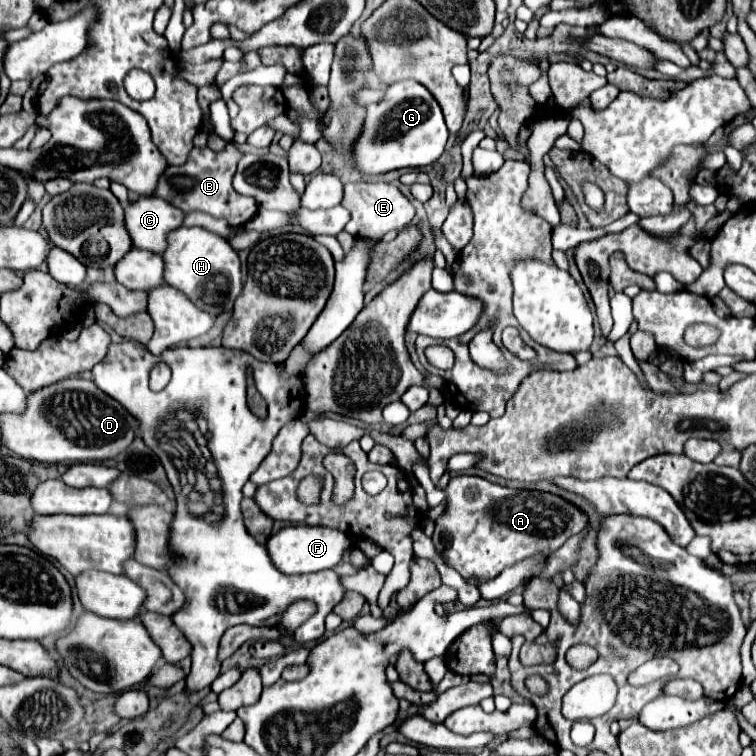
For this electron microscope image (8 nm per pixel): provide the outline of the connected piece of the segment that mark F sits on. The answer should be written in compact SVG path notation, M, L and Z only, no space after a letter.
M288 525L288 527L282 527L276 535L272 535L266 543L272 563L276 565L276 569L280 569L286 575L332 569L342 561L350 545L352 541L348 539L346 533L332 527L322 527L322 525Z

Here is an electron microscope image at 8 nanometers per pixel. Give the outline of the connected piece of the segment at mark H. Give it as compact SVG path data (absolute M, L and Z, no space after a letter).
M180 227L168 235L168 249L162 257L166 263L166 283L186 293L196 307L212 315L232 311L236 297L242 293L242 275L238 253L224 237L204 227Z

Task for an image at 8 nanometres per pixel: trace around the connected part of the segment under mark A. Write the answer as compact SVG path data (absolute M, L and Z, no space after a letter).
M472 475L452 477L446 497L448 507L436 519L434 547L464 579L476 579L480 585L524 557L540 551L550 555L588 523L580 507L558 495L510 489Z

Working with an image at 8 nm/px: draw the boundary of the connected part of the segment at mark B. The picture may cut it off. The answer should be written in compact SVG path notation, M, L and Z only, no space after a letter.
M232 143L226 145L222 153L214 153L208 147L194 147L188 155L188 161L180 167L166 167L166 171L158 177L158 185L152 195L168 201L170 205L182 209L184 213L202 211L214 219L226 219L234 227L246 225L258 211L256 201L252 197L240 195L232 187L232 175L240 161L240 153Z

